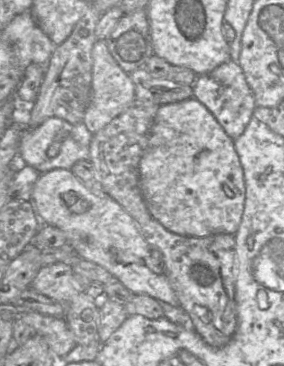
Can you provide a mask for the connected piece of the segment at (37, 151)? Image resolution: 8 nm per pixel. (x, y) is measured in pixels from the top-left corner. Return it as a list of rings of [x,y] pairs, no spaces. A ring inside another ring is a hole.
[[[47,118],[37,126],[24,128],[19,145],[18,159],[20,165],[30,165],[39,173],[57,168],[70,170],[77,161],[89,160],[89,144],[92,137],[93,134],[82,122],[70,124],[62,118]],[[55,142],[60,143],[59,152],[57,156],[49,157],[47,150]]]

